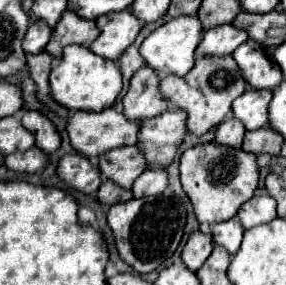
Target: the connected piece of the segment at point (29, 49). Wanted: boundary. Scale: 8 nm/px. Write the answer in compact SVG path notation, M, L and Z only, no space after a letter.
M43 20L33 22L29 26L29 30L27 30L25 40L23 40L23 50L27 54L39 54L39 52L43 52L47 42L51 40L51 30L53 28L47 26L47 22L43 22Z

